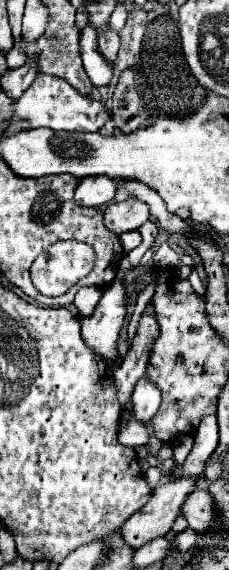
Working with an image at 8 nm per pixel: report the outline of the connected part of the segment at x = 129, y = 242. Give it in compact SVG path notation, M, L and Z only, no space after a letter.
M138 230L126 232L126 234L122 234L122 236L120 236L120 240L122 240L124 250L126 250L126 252L130 252L132 248L136 248L136 246L140 244L140 232L138 232Z

